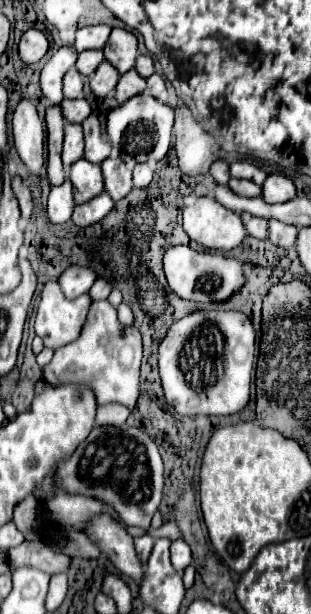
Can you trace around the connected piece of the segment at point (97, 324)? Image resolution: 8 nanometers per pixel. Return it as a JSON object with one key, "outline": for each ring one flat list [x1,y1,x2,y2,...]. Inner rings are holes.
{"outline":[[106,300,92,302,84,332,78,340,54,352,54,358,44,366,44,380,52,386,76,384,78,388,86,386,94,392,96,404,122,404,126,408,136,406,138,398,138,378,140,378,140,360,142,360,142,336,134,326,122,326,116,318,116,308]]}

